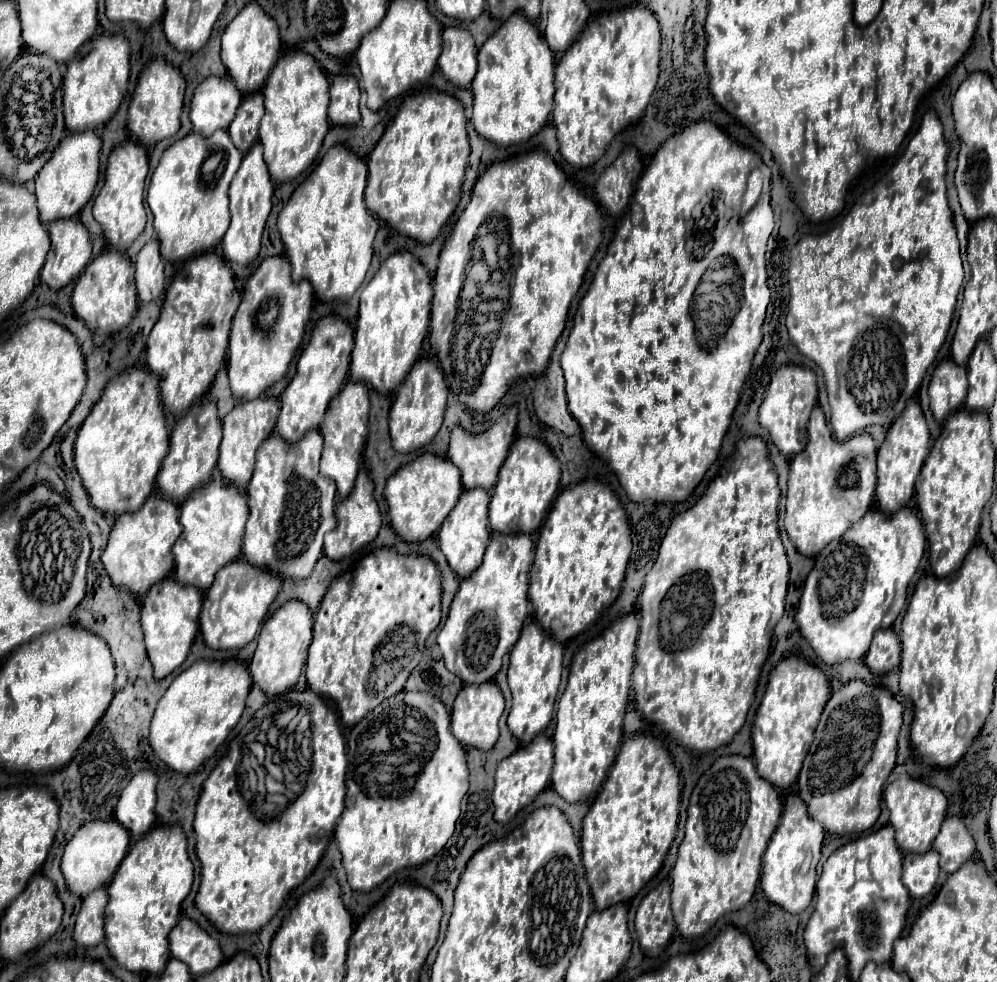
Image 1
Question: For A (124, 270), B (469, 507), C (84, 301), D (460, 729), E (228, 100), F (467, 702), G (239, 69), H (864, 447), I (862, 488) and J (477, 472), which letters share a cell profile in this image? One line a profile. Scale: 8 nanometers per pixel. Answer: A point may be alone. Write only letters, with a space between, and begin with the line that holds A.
A C
B
D F
E
G
H I
J

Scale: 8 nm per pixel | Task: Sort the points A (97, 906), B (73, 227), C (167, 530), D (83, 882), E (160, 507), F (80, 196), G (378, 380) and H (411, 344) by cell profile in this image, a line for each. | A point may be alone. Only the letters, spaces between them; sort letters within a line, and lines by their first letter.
A
B
C E
D
F
G H

